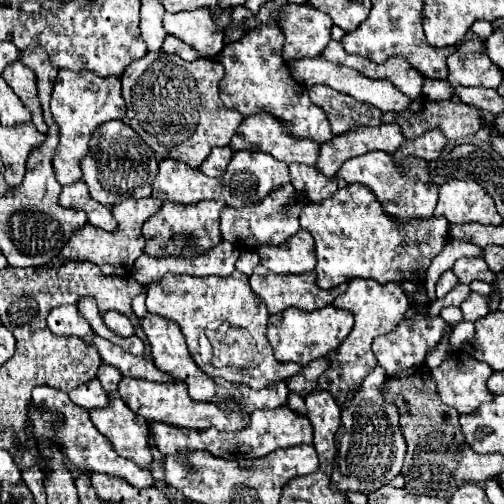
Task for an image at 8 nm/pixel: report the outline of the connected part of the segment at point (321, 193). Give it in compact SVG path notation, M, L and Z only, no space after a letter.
M292 164L290 166L290 178L292 178L292 186L296 188L296 192L306 196L310 202L326 200L328 196L332 196L332 192L338 190L336 178L334 176L332 178L322 176L322 172L316 170L316 166Z

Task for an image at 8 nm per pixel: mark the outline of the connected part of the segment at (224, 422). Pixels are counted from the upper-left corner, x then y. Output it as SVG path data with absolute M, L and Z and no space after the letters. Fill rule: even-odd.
M122 378L118 388L122 400L130 406L132 412L144 416L146 420L166 422L182 428L210 428L216 426L218 430L240 430L246 428L250 422L250 416L244 412L222 412L214 404L196 402L188 396L188 388L180 384L178 380L172 382L148 382L140 378Z

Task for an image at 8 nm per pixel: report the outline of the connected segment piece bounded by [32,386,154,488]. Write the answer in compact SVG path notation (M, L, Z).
M36 386L32 390L32 400L34 400L38 410L58 410L60 416L64 416L64 424L60 424L60 448L62 448L62 454L76 468L88 470L88 472L102 472L102 474L110 474L110 476L120 476L136 488L146 488L146 486L154 484L152 474L148 470L144 470L138 464L116 454L112 444L108 444L108 438L104 434L100 434L98 428L92 424L90 412L86 408L80 408L78 404L72 404L72 400L68 398L66 392L60 392L60 390L48 388L48 386L44 386L44 388Z

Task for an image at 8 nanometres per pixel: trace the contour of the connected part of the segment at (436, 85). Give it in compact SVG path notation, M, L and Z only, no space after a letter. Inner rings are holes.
M424 78L424 92L428 100L452 100L452 84L448 80L426 80Z

